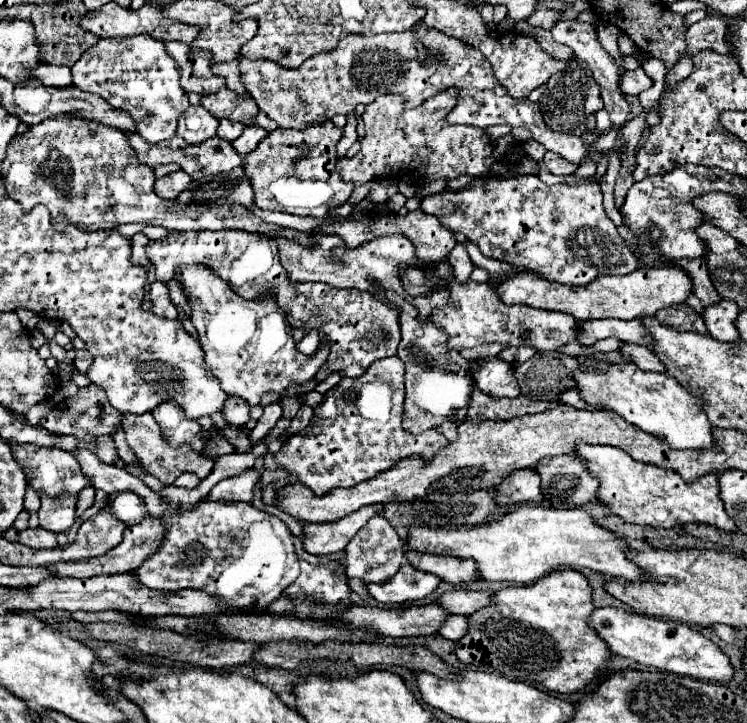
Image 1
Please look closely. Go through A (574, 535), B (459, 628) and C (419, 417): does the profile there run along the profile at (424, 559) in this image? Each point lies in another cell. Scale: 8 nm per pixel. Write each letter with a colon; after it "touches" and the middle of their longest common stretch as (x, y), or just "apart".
A: touches (448, 555)
B: apart
C: apart

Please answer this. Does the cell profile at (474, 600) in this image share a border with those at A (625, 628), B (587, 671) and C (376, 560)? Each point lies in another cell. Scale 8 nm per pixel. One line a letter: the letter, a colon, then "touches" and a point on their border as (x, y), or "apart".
A: apart
B: touches (482, 607)
C: apart

